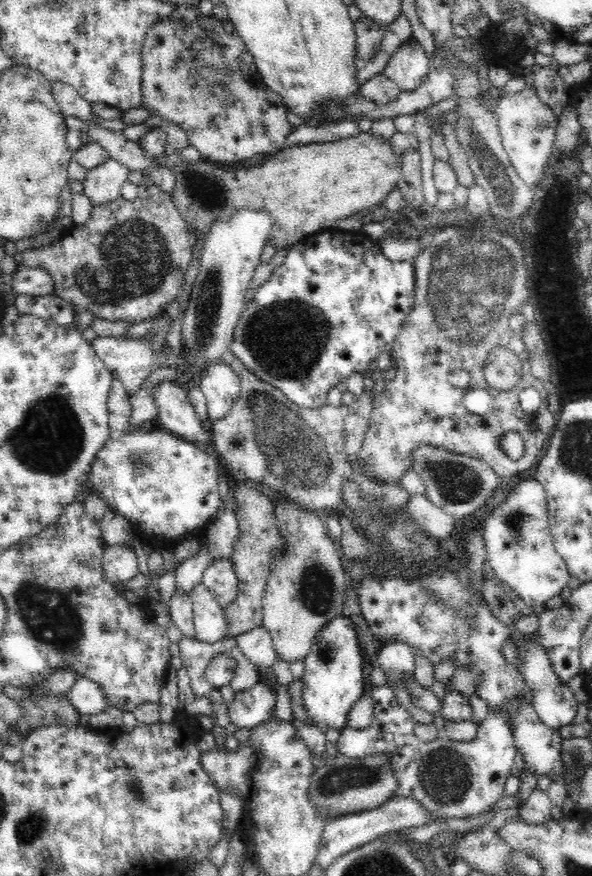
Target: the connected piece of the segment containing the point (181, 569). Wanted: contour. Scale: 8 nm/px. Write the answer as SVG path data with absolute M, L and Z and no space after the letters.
M203 539L198 554L184 560L184 562L180 562L175 570L176 589L188 596L198 584L201 584L204 570L214 560L204 541Z

